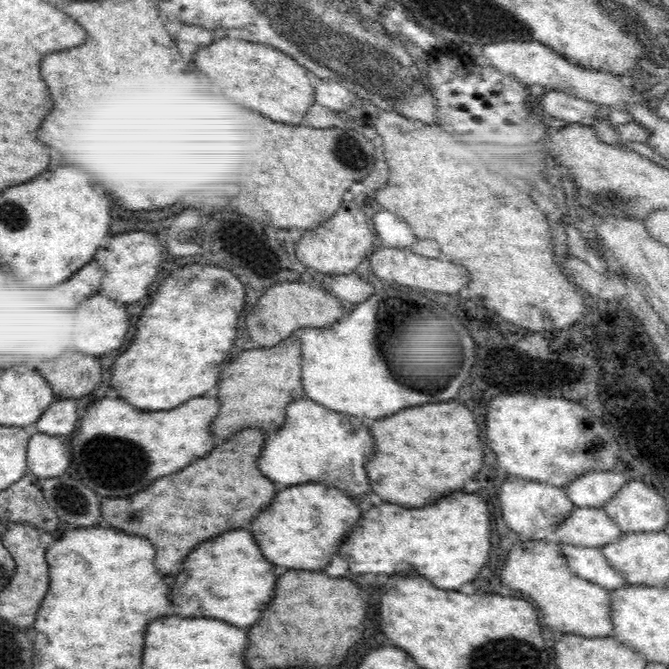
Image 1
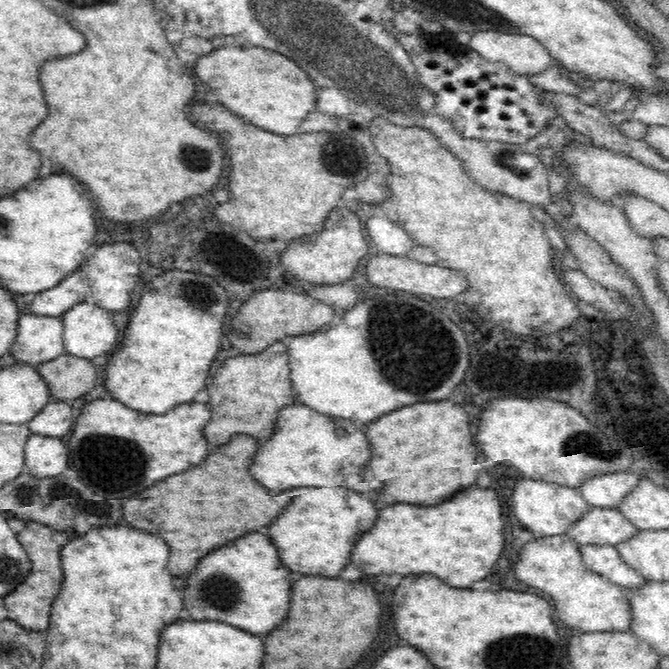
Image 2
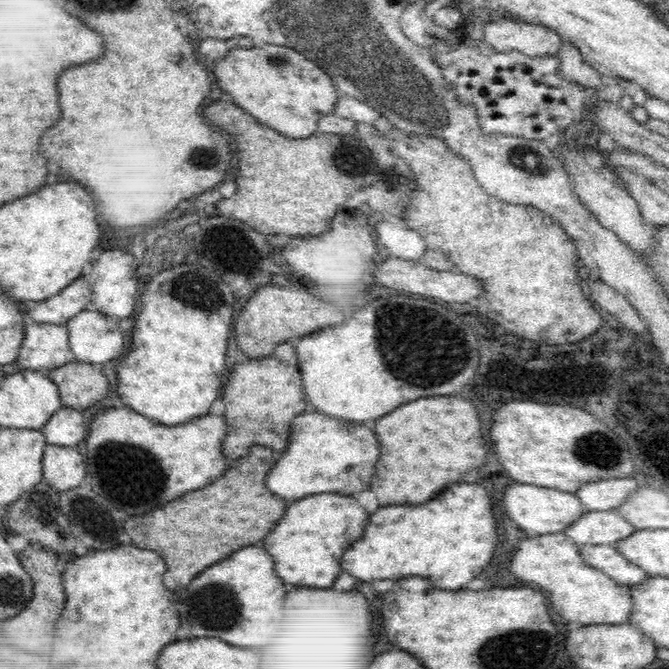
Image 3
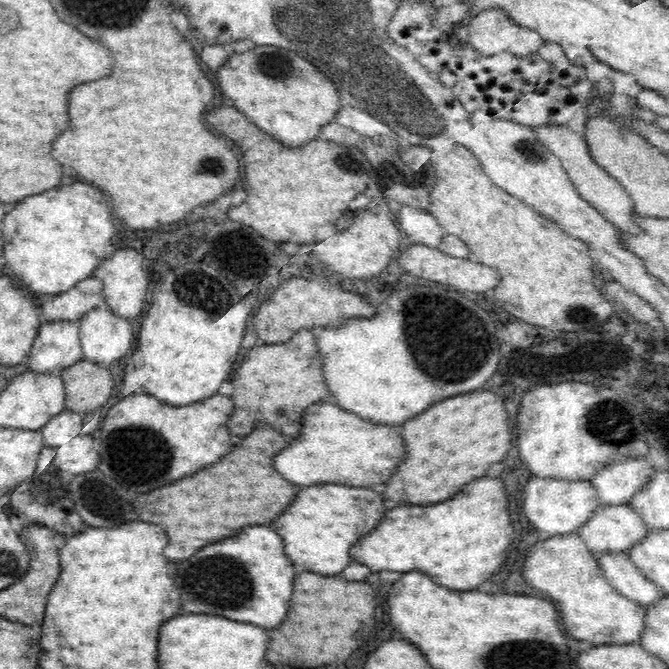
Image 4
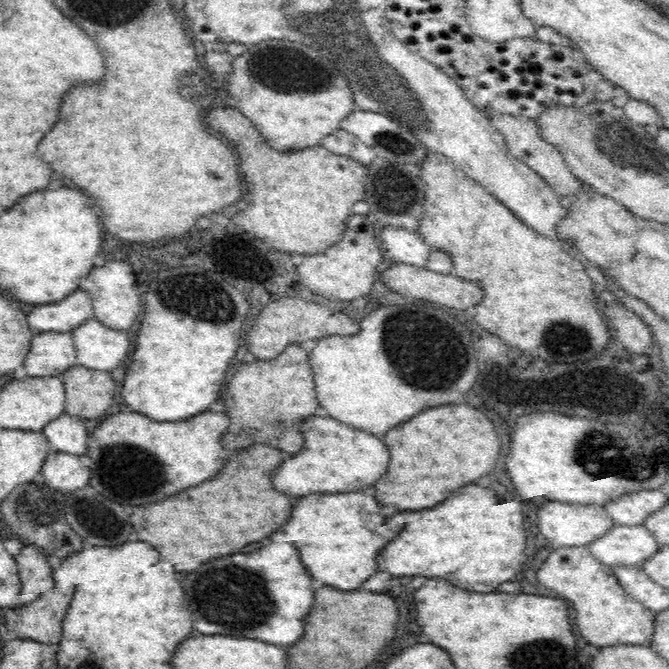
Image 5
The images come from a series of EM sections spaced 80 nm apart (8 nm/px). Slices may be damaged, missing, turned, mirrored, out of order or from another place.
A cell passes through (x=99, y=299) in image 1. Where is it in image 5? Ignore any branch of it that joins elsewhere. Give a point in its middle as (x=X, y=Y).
(x=98, y=348)

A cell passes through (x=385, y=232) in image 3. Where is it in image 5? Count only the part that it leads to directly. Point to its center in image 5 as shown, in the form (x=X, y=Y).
(x=407, y=248)

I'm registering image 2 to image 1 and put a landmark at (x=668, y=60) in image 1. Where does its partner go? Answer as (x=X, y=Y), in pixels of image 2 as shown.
(x=652, y=55)

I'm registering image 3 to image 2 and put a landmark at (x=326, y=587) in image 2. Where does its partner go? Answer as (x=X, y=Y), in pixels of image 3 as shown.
(x=313, y=595)

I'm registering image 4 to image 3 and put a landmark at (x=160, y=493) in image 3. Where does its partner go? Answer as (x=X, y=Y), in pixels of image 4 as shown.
(x=162, y=470)

